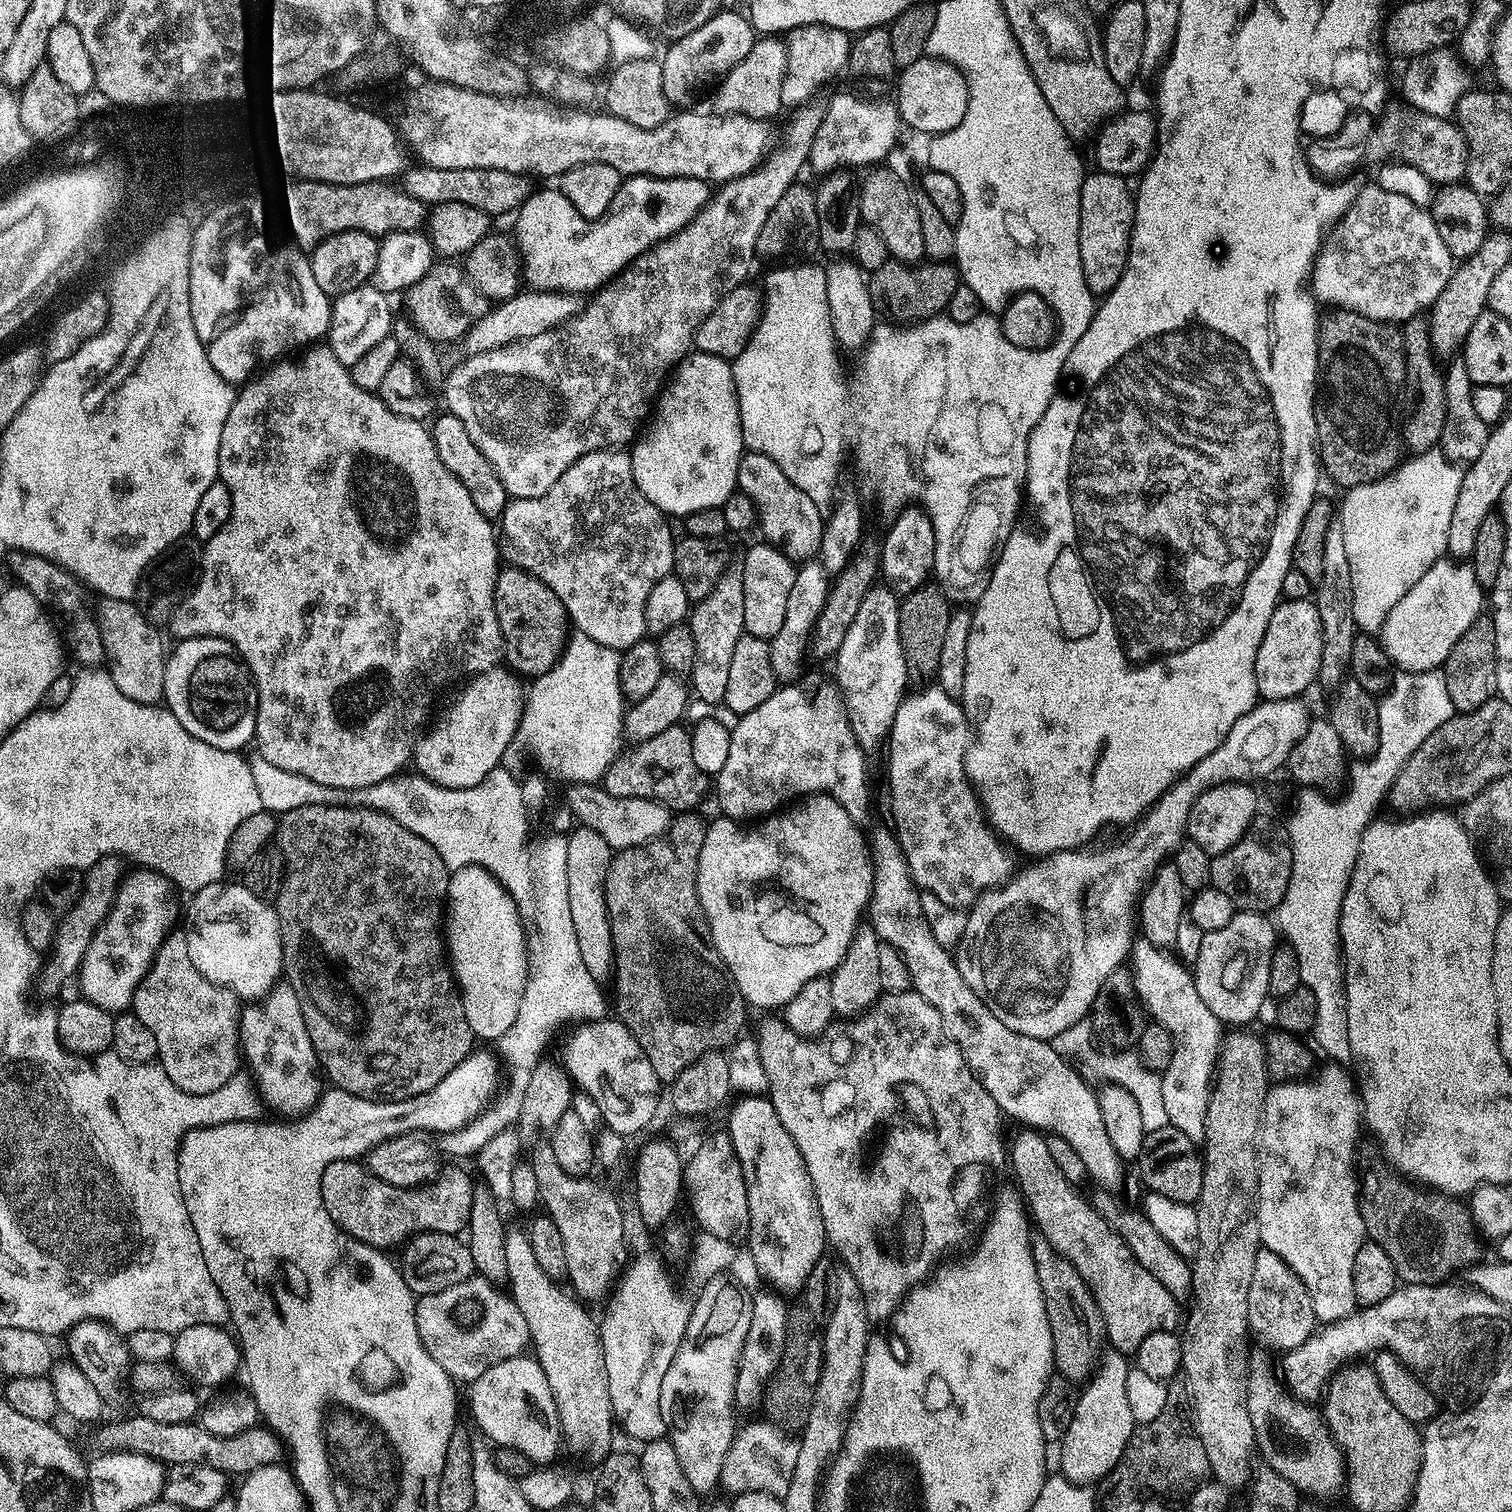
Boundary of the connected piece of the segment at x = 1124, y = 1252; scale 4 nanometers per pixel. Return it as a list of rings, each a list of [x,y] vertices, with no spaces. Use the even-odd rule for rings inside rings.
[[[1036,1130],[1023,1131],[1018,1133],[1016,1141],[1010,1144],[1010,1164],[1012,1160],[1012,1172],[1016,1175],[1018,1184],[1016,1186],[1026,1201],[1035,1231],[1037,1228],[1040,1231],[1037,1233],[1046,1242],[1050,1242],[1050,1246],[1054,1246],[1054,1250],[1058,1250],[1058,1254],[1062,1254],[1062,1258],[1066,1258],[1066,1262],[1070,1262],[1074,1270],[1078,1270],[1078,1274],[1082,1274],[1082,1282],[1086,1282],[1102,1314],[1107,1343],[1117,1352],[1134,1354],[1149,1334],[1175,1329],[1178,1301],[1172,1297],[1170,1290],[1166,1290],[1166,1286],[1162,1286],[1162,1282],[1158,1282],[1158,1278],[1154,1278],[1154,1274],[1150,1274],[1150,1270],[1146,1270],[1146,1266],[1142,1266],[1142,1262],[1134,1258],[1130,1246],[1122,1242],[1119,1234],[1097,1214],[1095,1207],[1089,1201],[1087,1204],[1076,1193],[1074,1185],[1062,1175],[1062,1170],[1058,1170],[1054,1158],[1050,1158],[1045,1137]]]

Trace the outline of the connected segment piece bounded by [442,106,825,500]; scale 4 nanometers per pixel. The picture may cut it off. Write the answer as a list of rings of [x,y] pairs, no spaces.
[[[812,106],[791,109],[789,116],[792,117],[789,118],[788,125],[785,126],[784,133],[780,136],[780,145],[777,148],[775,145],[752,172],[745,173],[737,180],[727,181],[721,187],[724,189],[717,196],[715,193],[690,223],[665,240],[658,241],[652,248],[642,253],[638,259],[632,261],[615,280],[599,289],[589,299],[593,300],[589,304],[587,301],[576,315],[556,328],[546,330],[546,334],[534,334],[534,338],[519,340],[513,344],[490,350],[486,354],[468,356],[453,372],[451,369],[445,375],[442,395],[444,395],[445,402],[448,403],[447,411],[456,416],[458,422],[462,422],[462,426],[466,426],[466,431],[470,433],[474,446],[478,446],[478,450],[482,450],[482,454],[486,454],[486,462],[490,462],[490,466],[494,466],[494,474],[498,474],[509,497],[518,500],[538,498],[542,494],[546,494],[546,490],[550,490],[550,486],[554,486],[554,482],[558,482],[558,478],[562,478],[562,474],[566,474],[568,467],[578,458],[591,452],[616,450],[621,446],[631,445],[637,439],[638,433],[645,421],[649,419],[654,408],[654,401],[660,395],[670,373],[689,352],[693,351],[698,326],[702,326],[702,322],[712,313],[714,306],[718,306],[718,302],[722,302],[722,298],[726,294],[730,294],[730,290],[740,287],[749,279],[752,263],[758,260],[756,251],[758,234],[762,230],[762,226],[766,226],[766,222],[770,218],[770,210],[774,210],[774,206],[778,206],[778,198],[782,198],[782,194],[786,194],[786,190],[791,184],[797,183],[799,176],[796,175],[802,170],[805,171],[815,134],[818,132],[818,126],[822,124],[825,109],[820,106],[819,108],[810,107]]]

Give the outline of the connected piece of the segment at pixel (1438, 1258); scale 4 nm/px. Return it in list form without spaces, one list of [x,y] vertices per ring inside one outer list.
[[[1379,1163],[1365,1172],[1363,1169],[1359,1181],[1360,1213],[1365,1237],[1386,1250],[1390,1262],[1394,1262],[1397,1281],[1443,1284],[1451,1281],[1455,1272],[1463,1273],[1473,1267],[1481,1259],[1481,1237],[1469,1205],[1447,1192],[1425,1190],[1387,1163]]]

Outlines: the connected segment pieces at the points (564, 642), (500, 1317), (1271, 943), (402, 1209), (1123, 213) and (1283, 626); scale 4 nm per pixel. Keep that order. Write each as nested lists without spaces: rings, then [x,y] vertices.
[[[515,566],[501,567],[494,598],[498,626],[504,639],[502,656],[507,667],[524,678],[546,674],[558,663],[568,645],[570,621],[562,598],[558,598],[558,594],[554,594],[546,582]]]
[[[479,1274],[471,1276],[466,1282],[458,1282],[458,1286],[450,1286],[446,1290],[438,1290],[421,1295],[416,1301],[416,1325],[418,1338],[422,1338],[422,1346],[426,1346],[426,1354],[430,1354],[446,1370],[453,1381],[471,1382],[477,1380],[490,1366],[498,1366],[506,1358],[521,1355],[529,1347],[530,1337],[526,1318],[522,1318],[522,1310],[513,1302],[507,1291],[501,1290],[495,1283]]]
[[[1237,911],[1234,919],[1222,930],[1206,932],[1202,938],[1201,950],[1194,961],[1194,979],[1202,1002],[1210,1006],[1210,1014],[1220,1019],[1224,1026],[1248,1026],[1260,1012],[1264,1000],[1269,999],[1270,962],[1272,951],[1278,947],[1278,932],[1267,915],[1258,912]]]
[[[335,1160],[322,1170],[322,1202],[330,1218],[356,1240],[381,1250],[399,1249],[401,1245],[417,1236],[419,1232],[441,1232],[442,1234],[460,1234],[468,1227],[474,1183],[460,1168],[445,1167],[436,1179],[422,1184],[418,1188],[399,1188],[377,1180],[363,1163],[356,1160]]]
[[[1092,170],[1085,175],[1080,191],[1078,250],[1082,254],[1082,274],[1093,297],[1103,298],[1118,286],[1128,261],[1128,247],[1134,226],[1136,198],[1129,181],[1113,172]]]
[[[1281,599],[1266,626],[1258,658],[1254,658],[1257,693],[1265,700],[1291,700],[1317,683],[1318,666],[1322,662],[1322,622],[1311,599]]]

